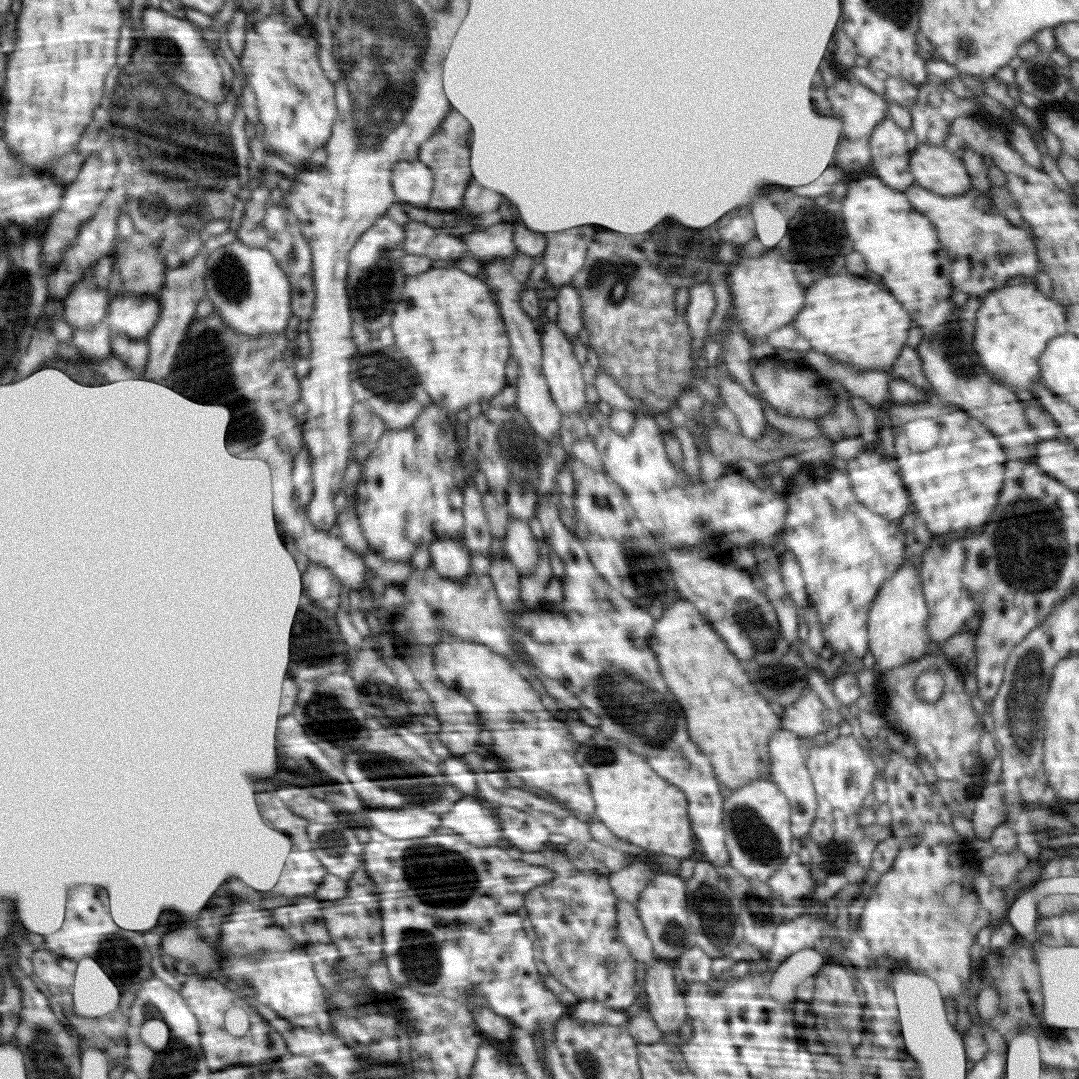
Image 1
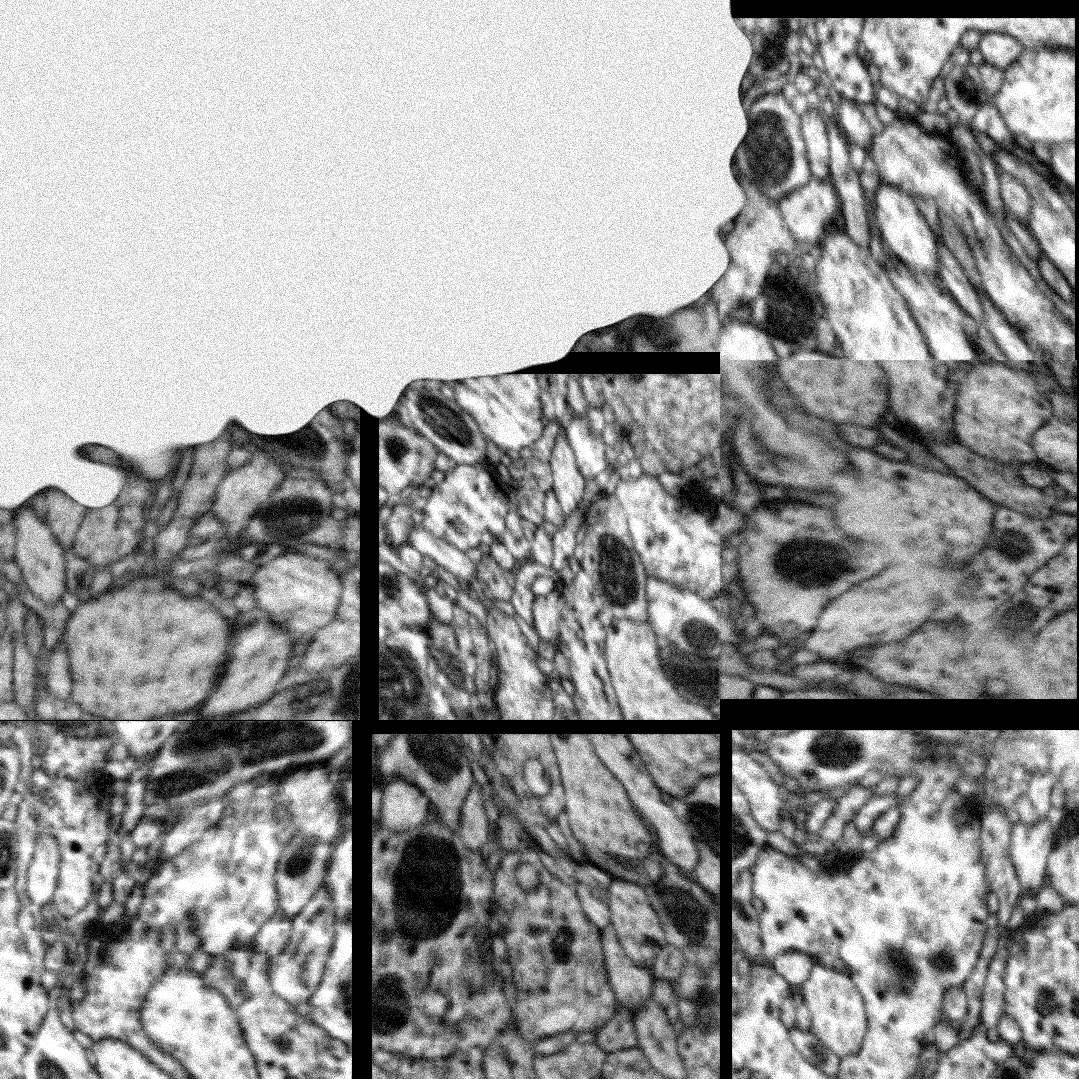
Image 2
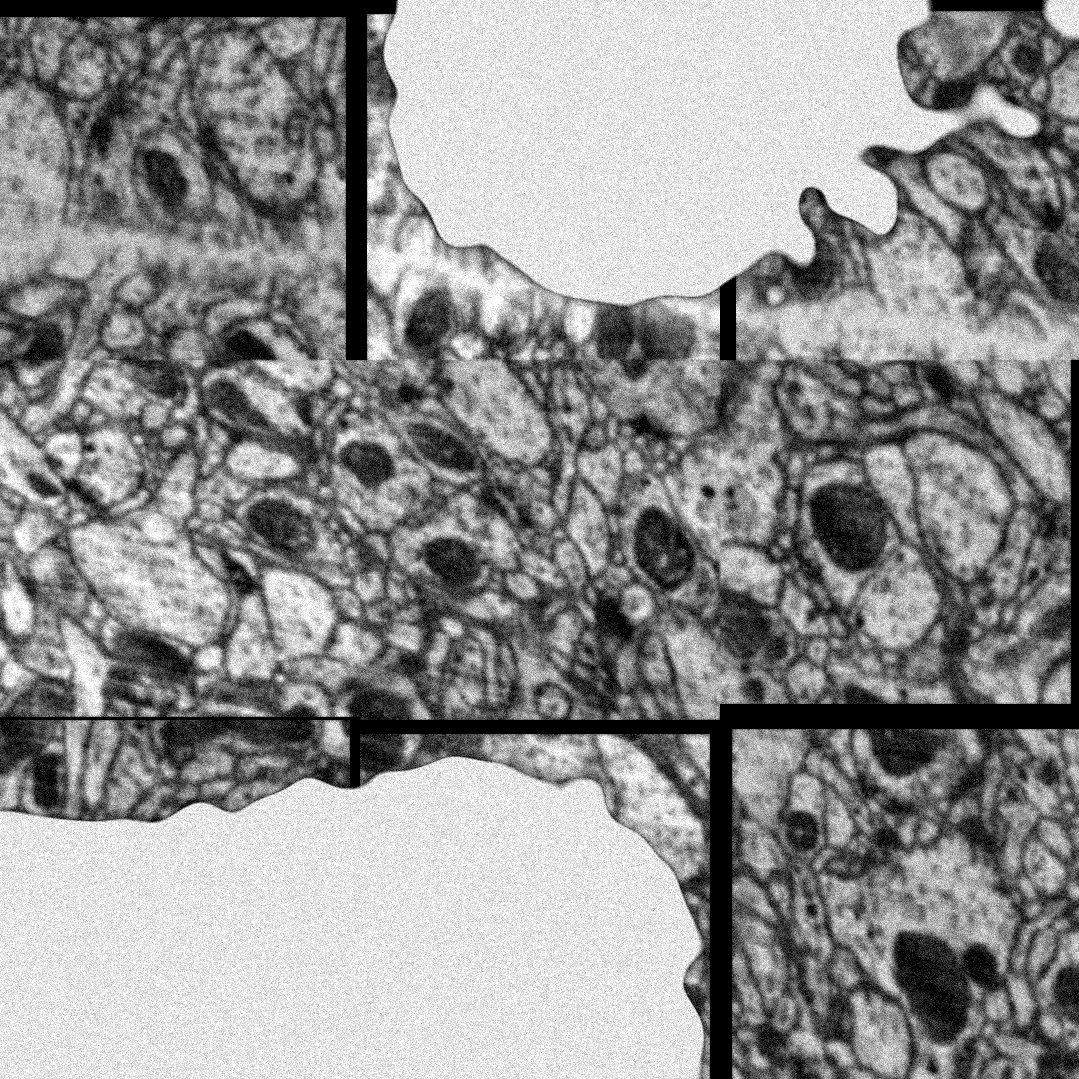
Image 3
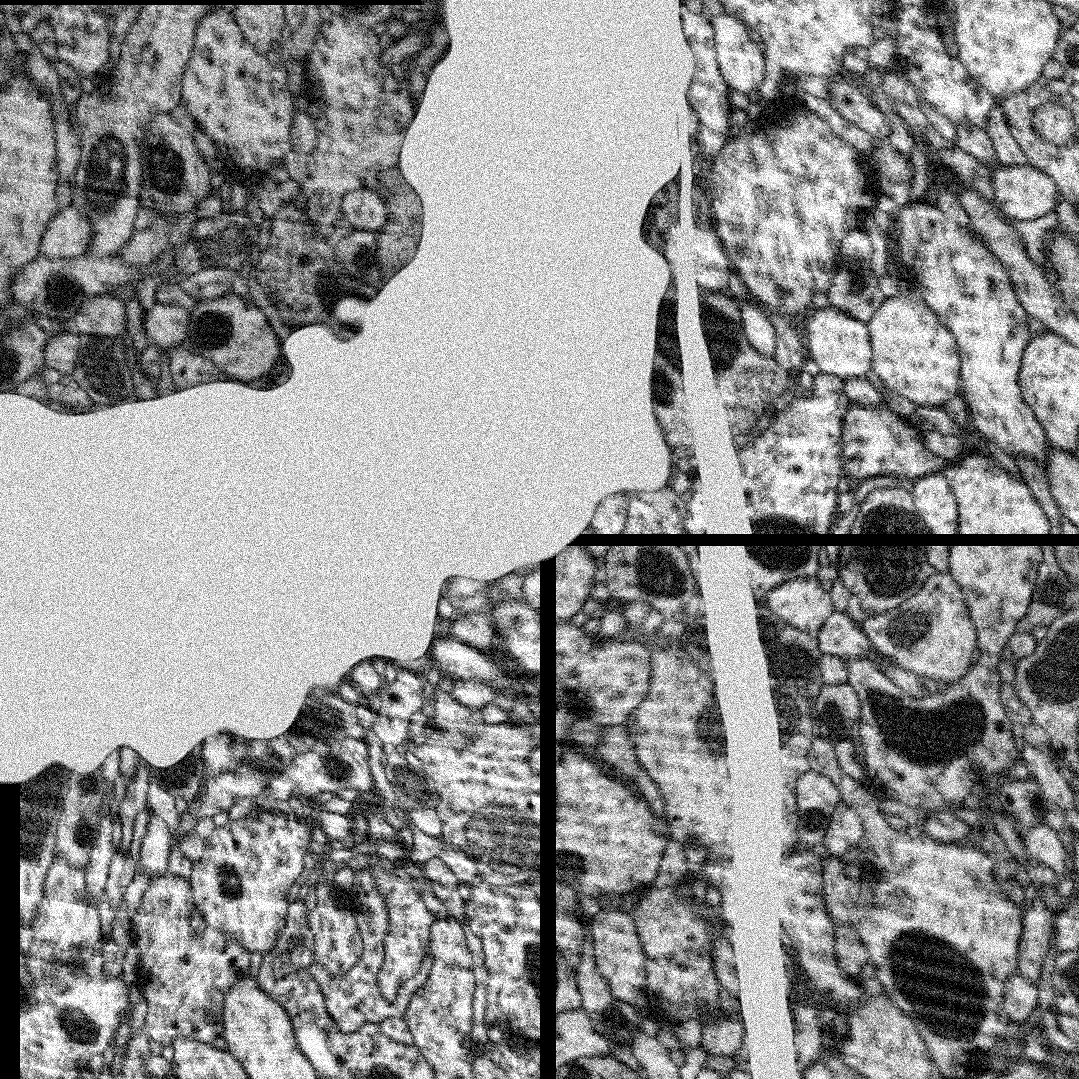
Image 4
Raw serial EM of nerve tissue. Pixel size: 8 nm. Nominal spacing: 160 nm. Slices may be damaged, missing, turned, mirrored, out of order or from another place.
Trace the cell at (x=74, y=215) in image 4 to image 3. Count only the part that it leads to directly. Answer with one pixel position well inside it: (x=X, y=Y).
(x=80, y=260)

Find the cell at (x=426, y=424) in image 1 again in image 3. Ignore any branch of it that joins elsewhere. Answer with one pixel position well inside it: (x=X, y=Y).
(x=453, y=550)

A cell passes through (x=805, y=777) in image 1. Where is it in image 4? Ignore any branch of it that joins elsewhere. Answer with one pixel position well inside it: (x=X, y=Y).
(x=846, y=831)

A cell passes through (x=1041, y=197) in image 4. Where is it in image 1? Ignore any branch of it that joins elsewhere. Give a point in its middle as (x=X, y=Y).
(x=935, y=169)

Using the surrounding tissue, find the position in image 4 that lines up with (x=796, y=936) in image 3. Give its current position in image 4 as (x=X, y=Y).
(x=728, y=937)

